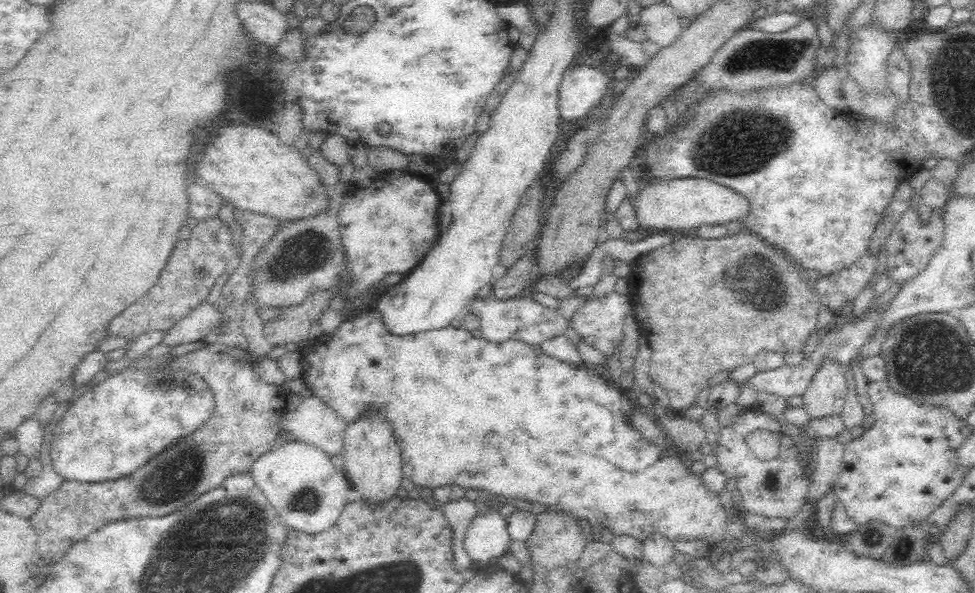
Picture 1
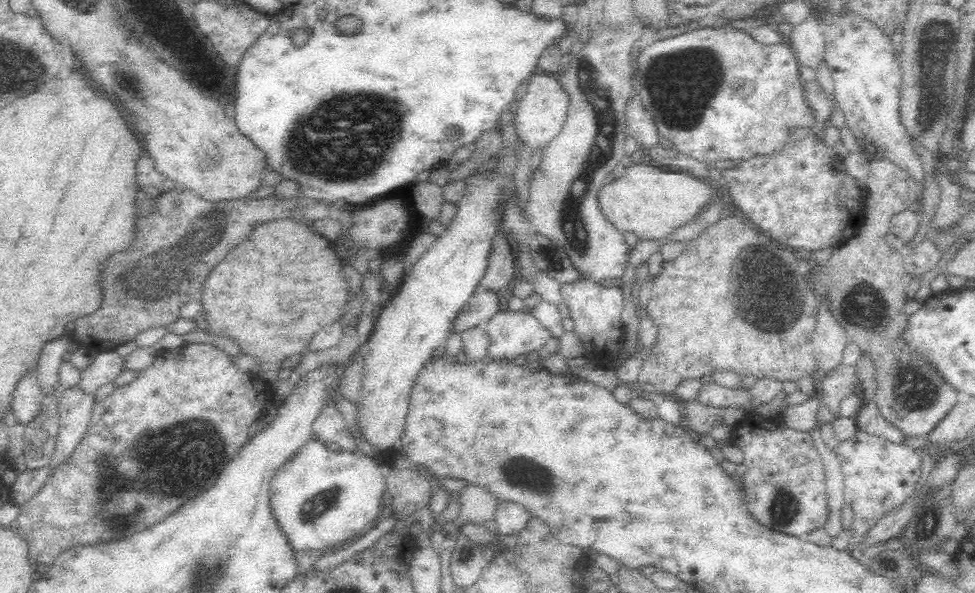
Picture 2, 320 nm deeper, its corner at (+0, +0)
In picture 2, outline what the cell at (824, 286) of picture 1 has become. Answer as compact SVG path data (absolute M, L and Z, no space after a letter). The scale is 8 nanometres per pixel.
M888 159L872 160L865 186L868 190L868 212L866 224L861 227L862 232L844 246L834 249L828 263L825 266L816 266L814 274L810 272L807 278L819 307L828 309L828 315L843 328L850 341L856 343L863 354L870 357L877 382L874 404L878 414L908 436L928 436L958 402L958 390L942 376L937 364L927 358L921 350L917 350L914 343L908 339L910 315L904 315L902 310L905 304L904 290L907 288L909 277L903 271L900 254L892 251L890 244L886 243L886 235L891 232L894 216L908 210L912 203L920 199L923 186L910 177L901 166Z

